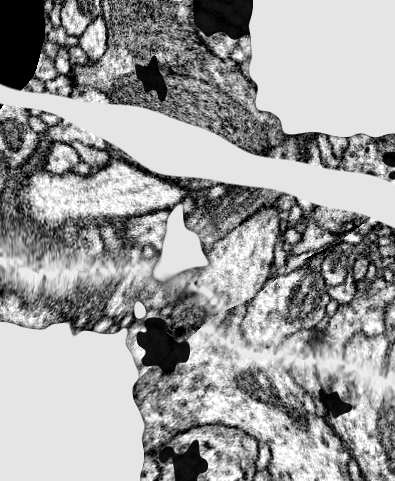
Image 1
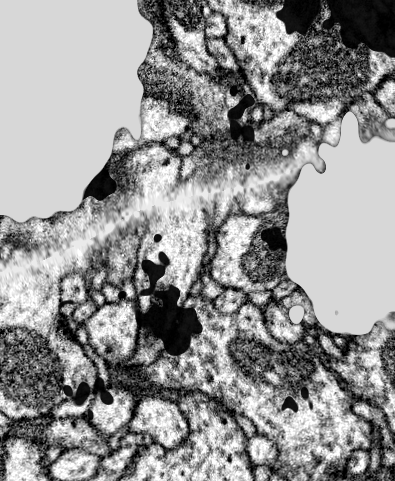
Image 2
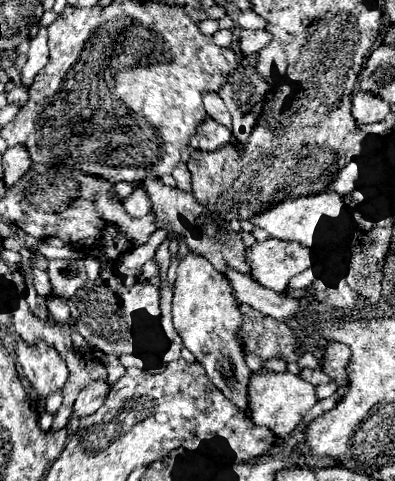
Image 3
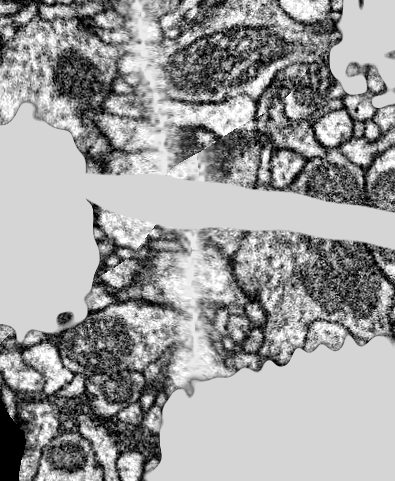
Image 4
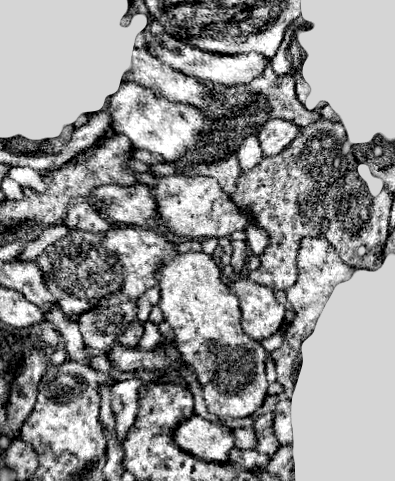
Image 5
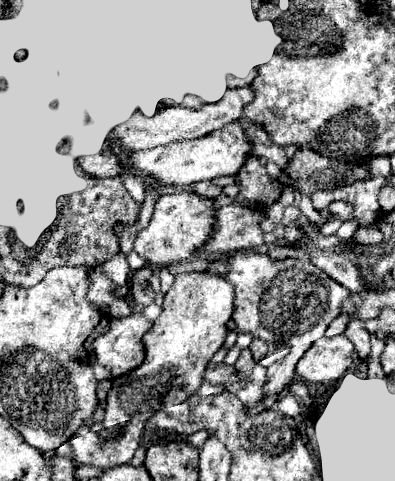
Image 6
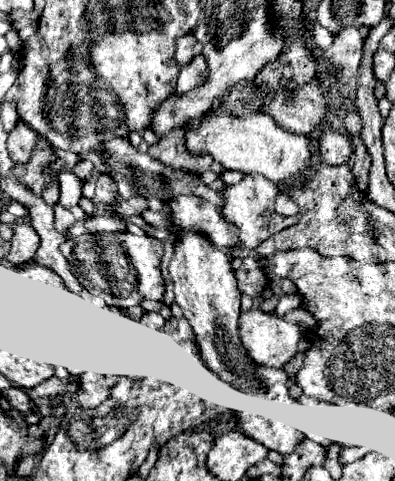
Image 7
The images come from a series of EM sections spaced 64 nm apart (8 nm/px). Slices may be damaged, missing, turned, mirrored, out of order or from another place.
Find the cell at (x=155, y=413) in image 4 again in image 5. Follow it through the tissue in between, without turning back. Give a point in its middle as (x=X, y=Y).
(x=150, y=340)

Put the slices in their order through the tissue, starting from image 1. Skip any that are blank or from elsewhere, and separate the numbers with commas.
1, 3, 2, 7, 6, 5, 4

